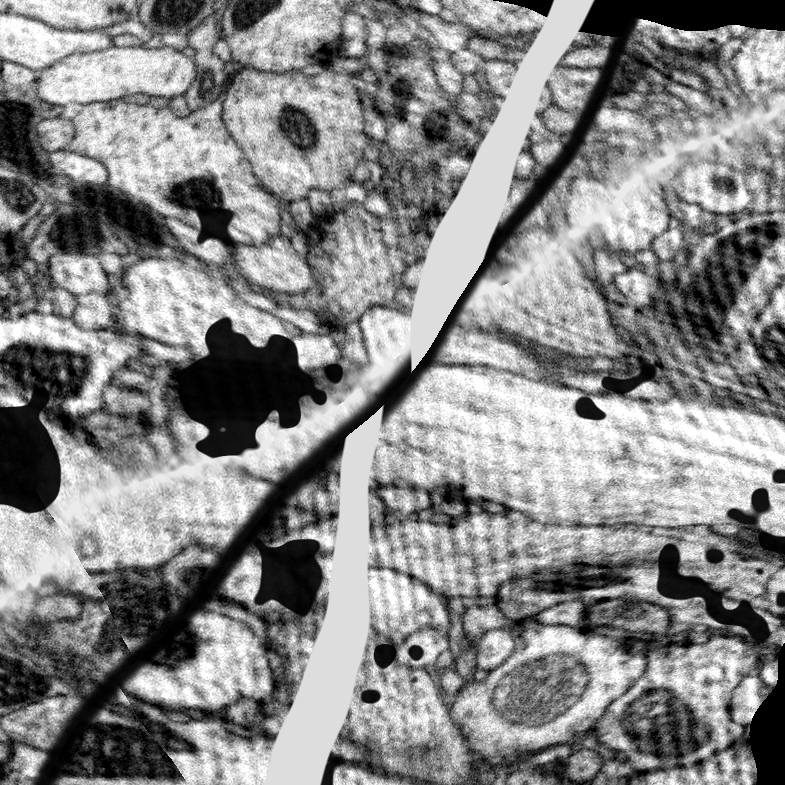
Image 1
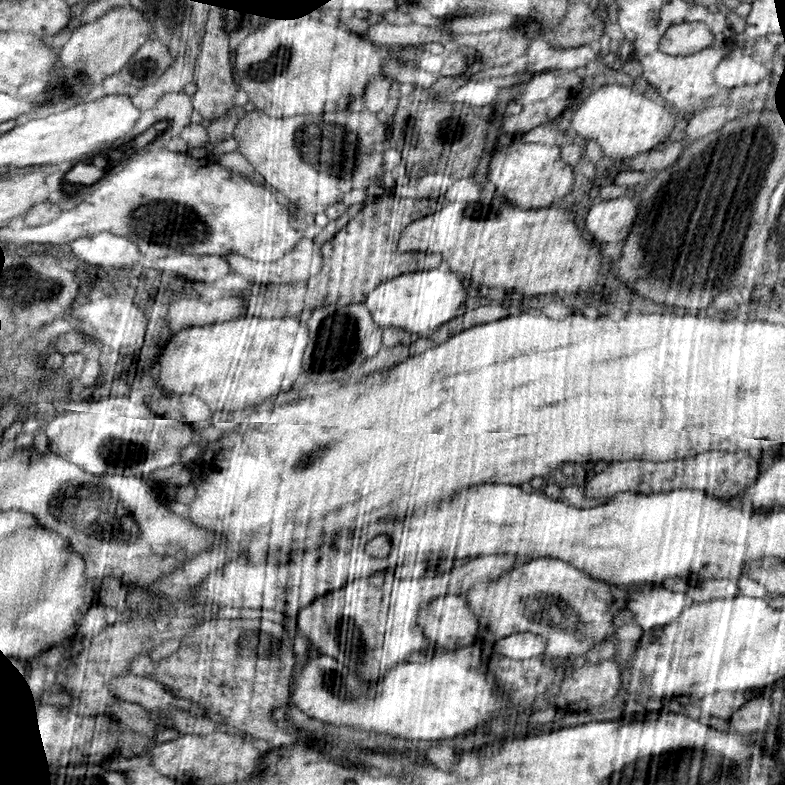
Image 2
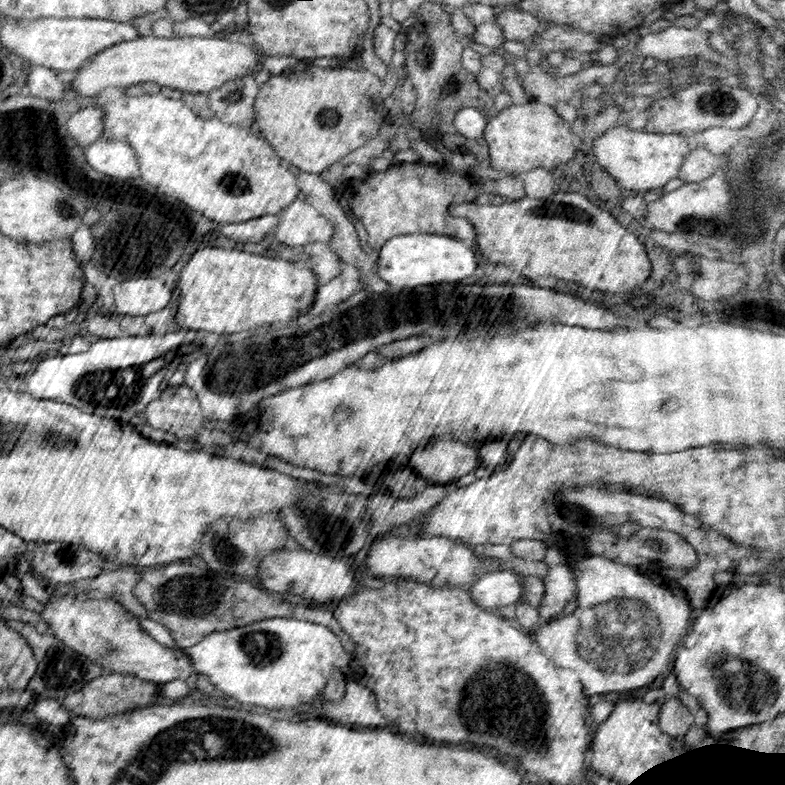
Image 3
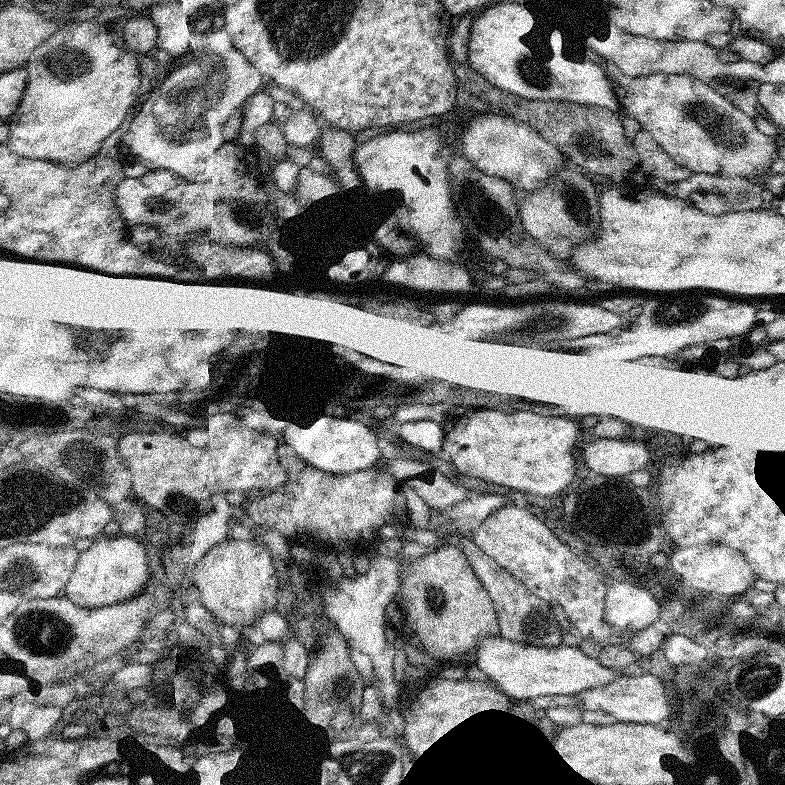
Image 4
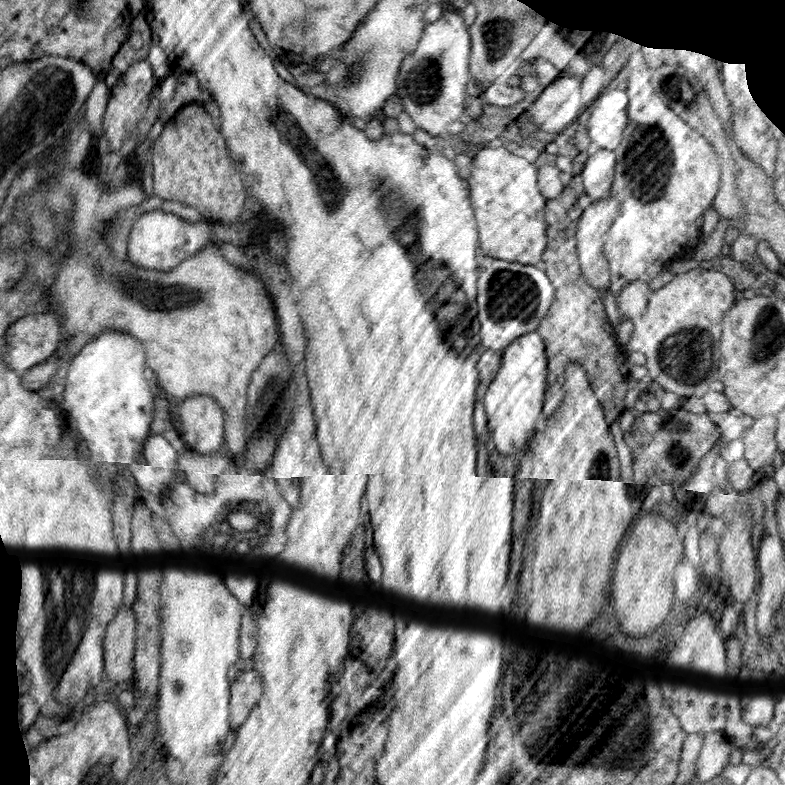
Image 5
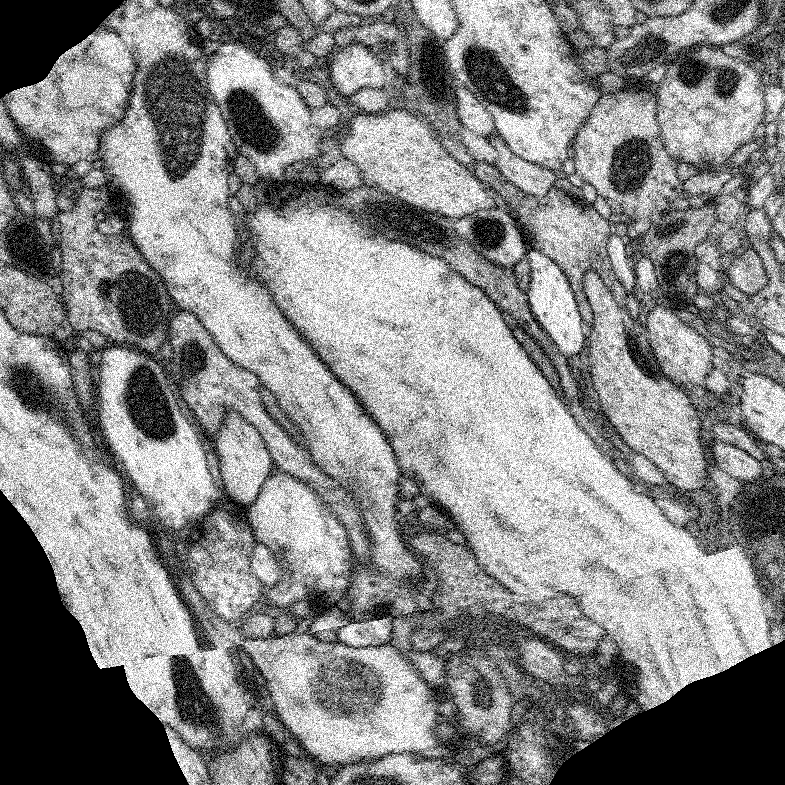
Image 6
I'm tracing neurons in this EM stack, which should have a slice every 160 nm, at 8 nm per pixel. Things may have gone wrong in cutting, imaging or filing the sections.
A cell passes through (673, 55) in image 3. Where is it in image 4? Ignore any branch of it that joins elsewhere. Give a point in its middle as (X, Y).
(38, 722)

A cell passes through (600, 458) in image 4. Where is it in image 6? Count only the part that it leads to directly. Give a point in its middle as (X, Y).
(356, 67)

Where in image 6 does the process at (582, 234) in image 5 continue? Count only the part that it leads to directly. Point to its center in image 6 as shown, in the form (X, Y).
(535, 180)

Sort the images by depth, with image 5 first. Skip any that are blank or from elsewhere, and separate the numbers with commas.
5, 2, 6, 1, 3, 4

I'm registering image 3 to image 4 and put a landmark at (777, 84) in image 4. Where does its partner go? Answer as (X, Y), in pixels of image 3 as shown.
(23, 681)

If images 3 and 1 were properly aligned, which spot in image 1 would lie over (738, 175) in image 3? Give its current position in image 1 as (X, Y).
(717, 261)

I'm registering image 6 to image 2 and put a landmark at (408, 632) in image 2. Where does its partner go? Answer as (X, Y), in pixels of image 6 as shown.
(224, 439)

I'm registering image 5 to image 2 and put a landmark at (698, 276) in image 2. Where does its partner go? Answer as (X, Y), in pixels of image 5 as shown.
(535, 708)

